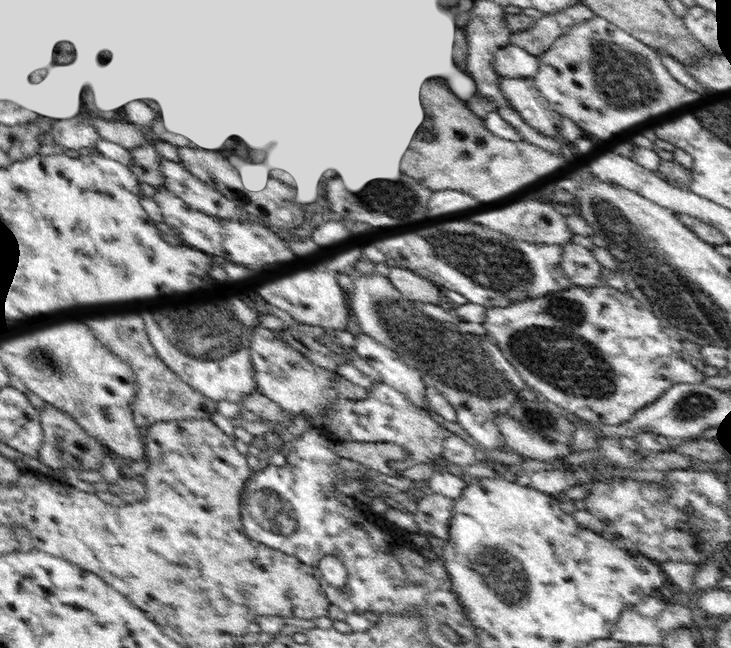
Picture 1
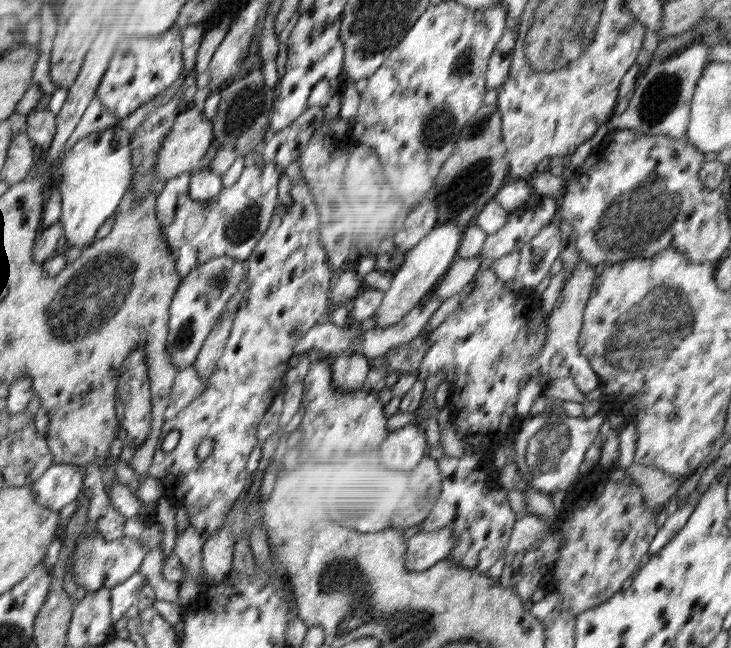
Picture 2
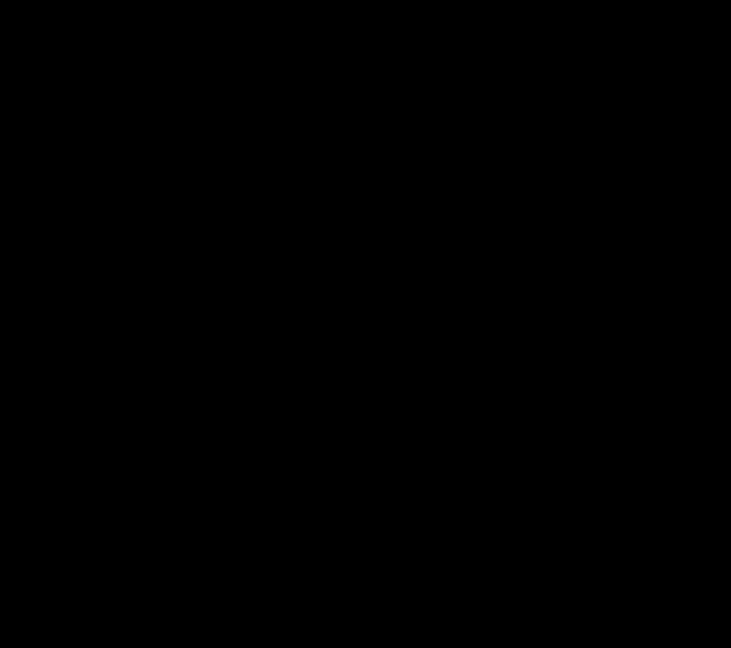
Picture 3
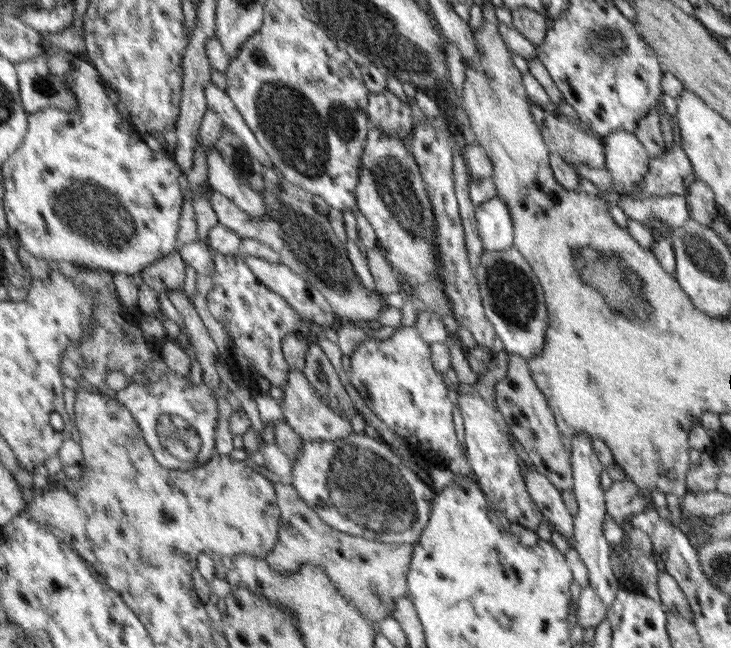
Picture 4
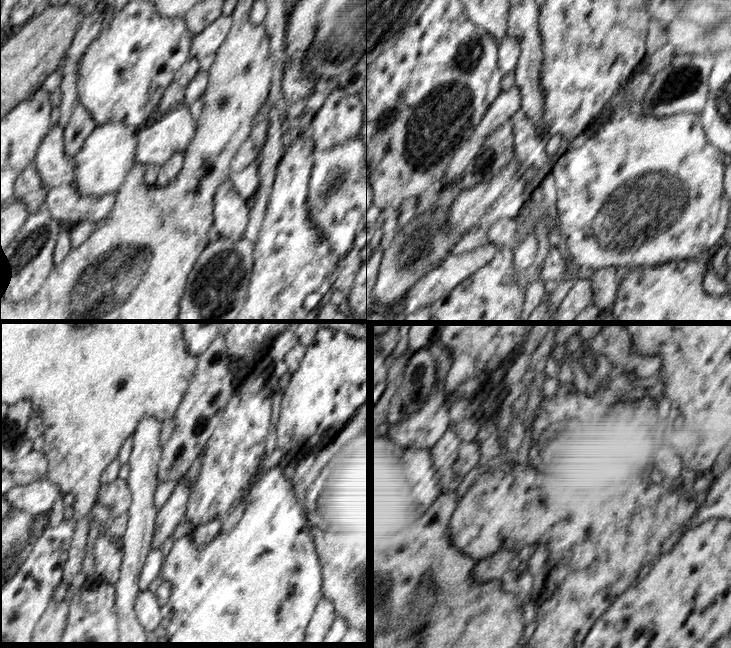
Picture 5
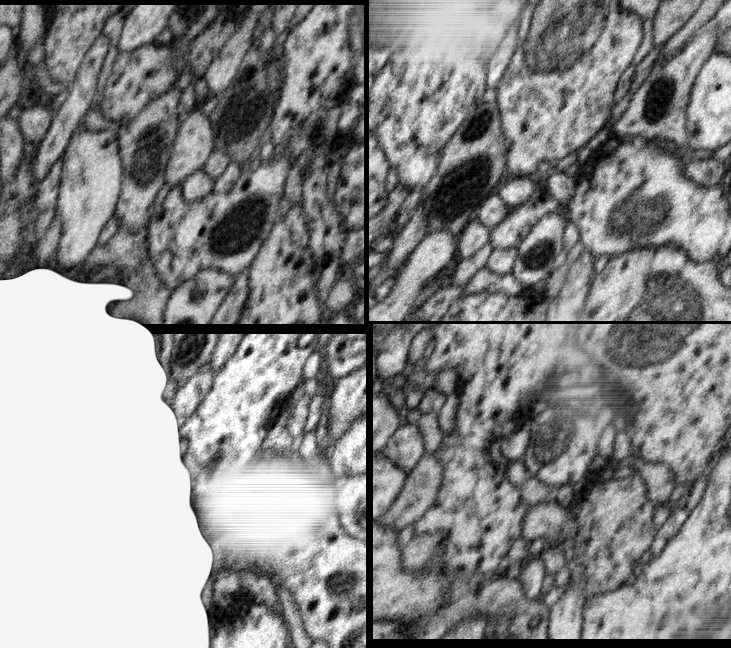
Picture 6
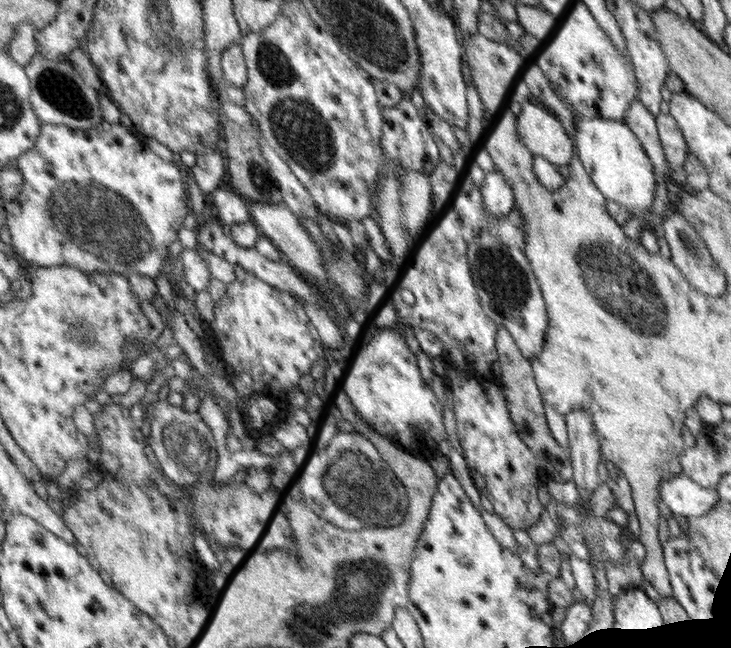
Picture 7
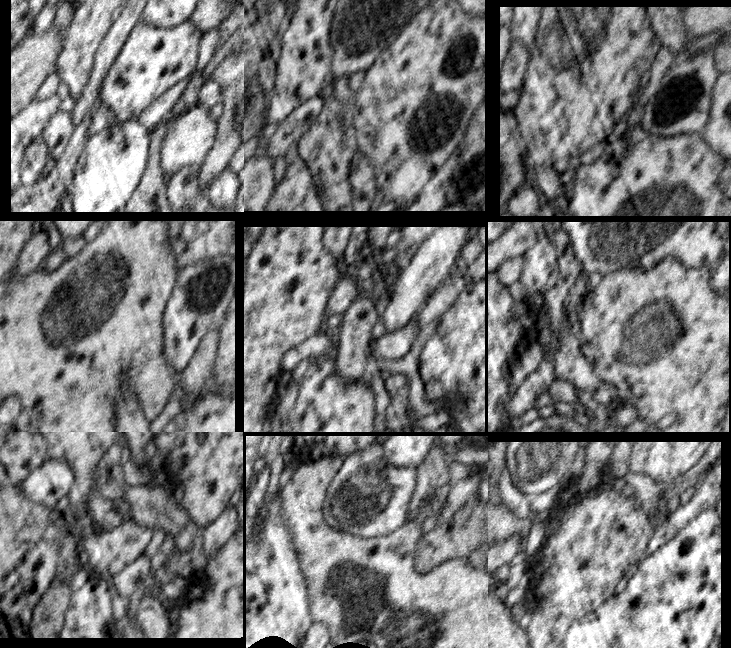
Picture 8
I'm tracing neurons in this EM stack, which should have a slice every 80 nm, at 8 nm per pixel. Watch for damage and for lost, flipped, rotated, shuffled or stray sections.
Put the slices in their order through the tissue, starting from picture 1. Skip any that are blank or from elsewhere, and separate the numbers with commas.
1, 4, 5, 7, 8, 2, 6

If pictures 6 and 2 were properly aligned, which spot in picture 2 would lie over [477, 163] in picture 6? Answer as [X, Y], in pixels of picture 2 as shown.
[474, 166]

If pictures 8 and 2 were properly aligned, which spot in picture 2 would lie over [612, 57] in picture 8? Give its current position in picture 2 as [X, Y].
[600, 51]

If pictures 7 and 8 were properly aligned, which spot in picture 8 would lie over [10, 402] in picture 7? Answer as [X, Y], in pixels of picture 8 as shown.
[719, 406]

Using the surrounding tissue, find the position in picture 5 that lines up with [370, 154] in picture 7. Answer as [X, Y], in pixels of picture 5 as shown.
[372, 143]

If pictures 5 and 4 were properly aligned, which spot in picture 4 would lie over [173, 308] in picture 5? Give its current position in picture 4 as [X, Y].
[557, 314]

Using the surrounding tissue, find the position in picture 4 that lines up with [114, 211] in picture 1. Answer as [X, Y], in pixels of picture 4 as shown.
[519, 566]

